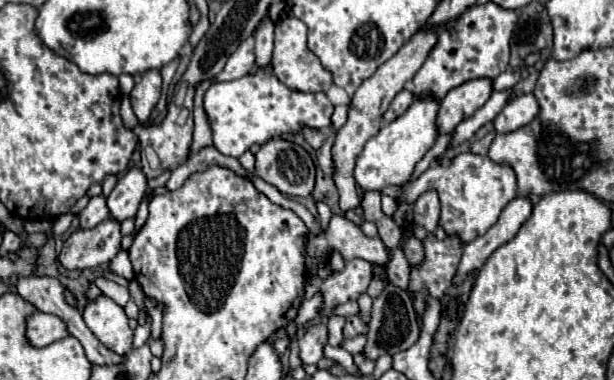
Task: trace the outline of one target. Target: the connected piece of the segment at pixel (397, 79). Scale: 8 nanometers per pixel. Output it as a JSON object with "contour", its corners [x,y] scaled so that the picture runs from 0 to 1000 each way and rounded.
{"contour":[[[695,74],[695,79],[682,79],[679,89],[673,89],[650,126],[650,137],[640,153],[634,153],[624,174],[617,174],[617,184],[604,205],[598,205],[598,216],[591,216],[585,226],[585,237],[575,247],[572,274],[568,274],[565,321],[546,347],[546,379],[539,389],[539,400],[542,400],[542,437],[546,437],[542,474],[546,474],[546,489],[552,500],[552,542],[555,542],[559,558],[581,547],[585,532],[588,532],[585,505],[581,505],[581,484],[578,484],[578,468],[575,468],[575,442],[578,442],[581,411],[588,405],[594,374],[601,363],[607,363],[621,342],[624,300],[627,300],[630,279],[637,274],[637,263],[643,258],[643,247],[653,242],[656,237],[656,221],[679,195],[682,174],[689,174],[695,142],[702,137],[702,126],[712,111],[712,84],[715,79],[699,79]]]}

